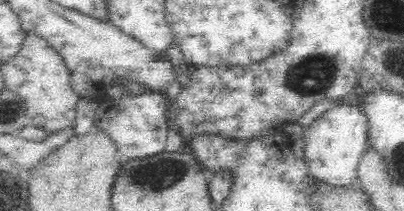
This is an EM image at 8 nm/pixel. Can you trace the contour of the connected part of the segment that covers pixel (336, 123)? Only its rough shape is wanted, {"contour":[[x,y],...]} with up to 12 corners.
{"contour":[[332,104],[304,132],[313,182],[358,178],[362,107]]}

